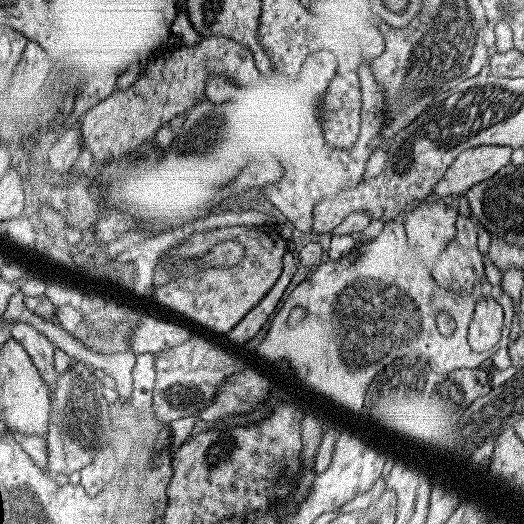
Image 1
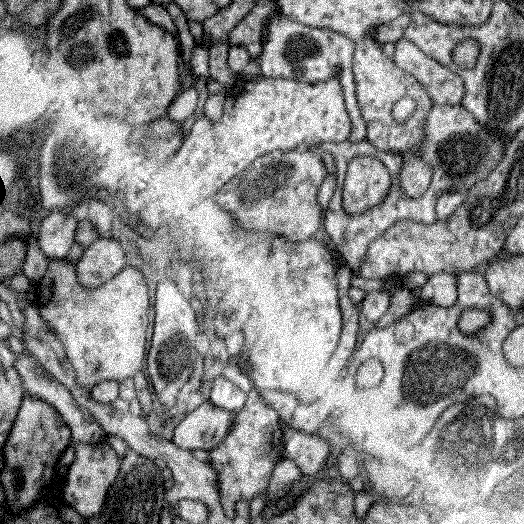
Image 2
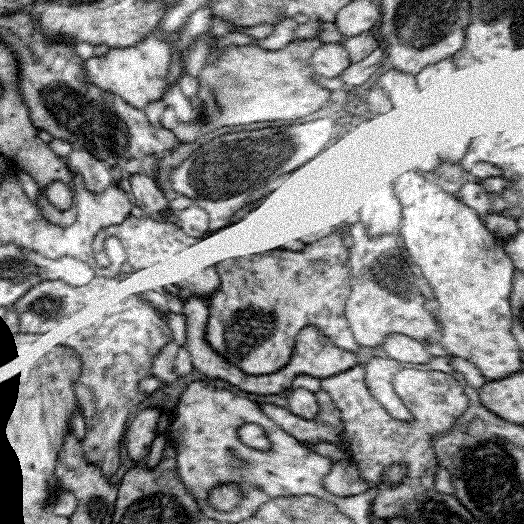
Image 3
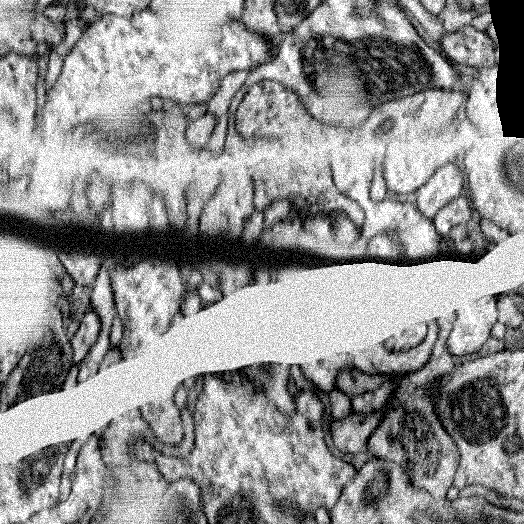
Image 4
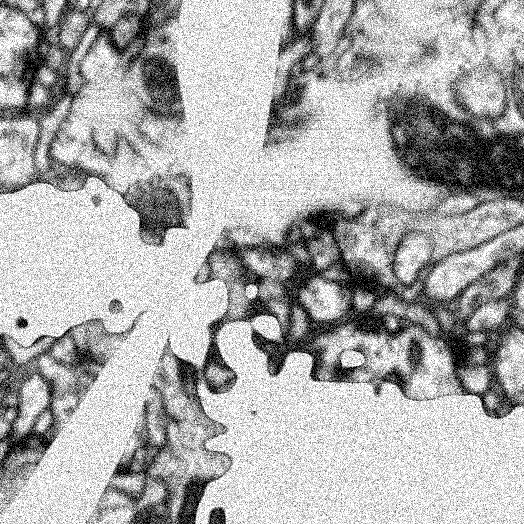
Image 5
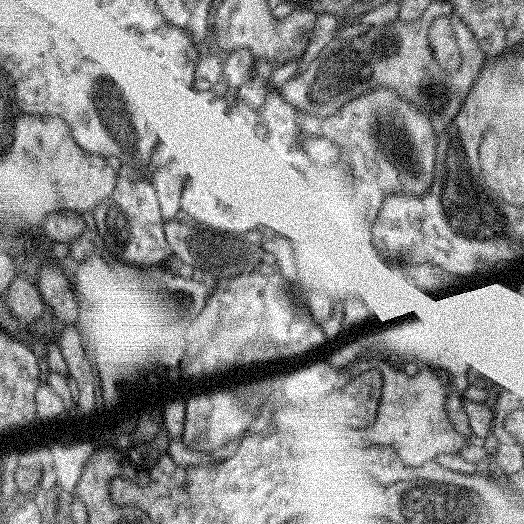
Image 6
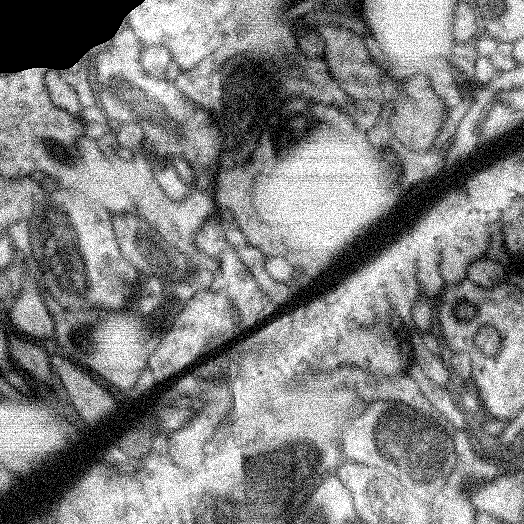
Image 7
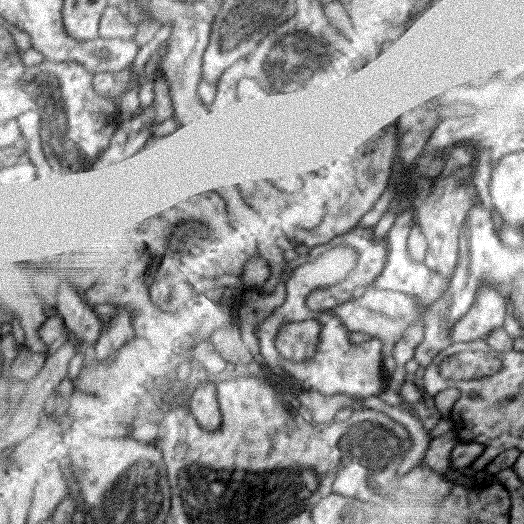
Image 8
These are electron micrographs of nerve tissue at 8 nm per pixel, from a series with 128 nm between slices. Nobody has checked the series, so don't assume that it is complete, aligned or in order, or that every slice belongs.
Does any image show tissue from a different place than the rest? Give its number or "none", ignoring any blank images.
none

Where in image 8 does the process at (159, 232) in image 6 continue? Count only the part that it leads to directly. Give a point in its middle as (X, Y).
(57, 113)

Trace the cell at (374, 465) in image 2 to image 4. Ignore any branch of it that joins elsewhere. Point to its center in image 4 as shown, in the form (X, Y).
(353, 434)

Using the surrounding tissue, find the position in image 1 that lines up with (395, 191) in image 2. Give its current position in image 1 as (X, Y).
(321, 149)

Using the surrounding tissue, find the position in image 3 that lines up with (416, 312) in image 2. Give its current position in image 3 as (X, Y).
(321, 456)

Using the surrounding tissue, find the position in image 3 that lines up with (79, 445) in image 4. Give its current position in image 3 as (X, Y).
(89, 150)

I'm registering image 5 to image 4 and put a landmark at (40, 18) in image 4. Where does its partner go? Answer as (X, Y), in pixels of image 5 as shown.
(36, 83)

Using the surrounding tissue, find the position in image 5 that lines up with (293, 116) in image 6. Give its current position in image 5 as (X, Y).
(135, 128)

